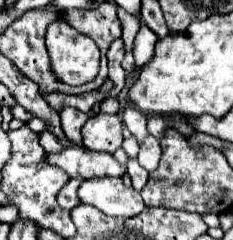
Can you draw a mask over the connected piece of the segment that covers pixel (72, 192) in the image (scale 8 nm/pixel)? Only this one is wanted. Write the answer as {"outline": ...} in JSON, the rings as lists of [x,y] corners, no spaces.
{"outline":[[[76,177],[76,179],[70,179],[57,195],[57,201],[60,203],[60,207],[64,209],[74,209],[76,205],[80,205],[80,199],[78,199],[78,187],[80,183],[84,181],[84,177]]]}

